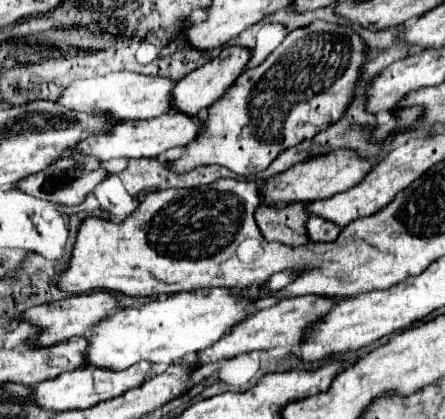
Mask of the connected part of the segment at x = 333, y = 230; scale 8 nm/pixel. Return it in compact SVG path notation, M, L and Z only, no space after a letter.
M310 217L308 223L306 223L306 229L308 229L308 237L312 243L332 243L336 241L338 233L340 233L340 227L326 221L326 219L320 219L320 217Z

